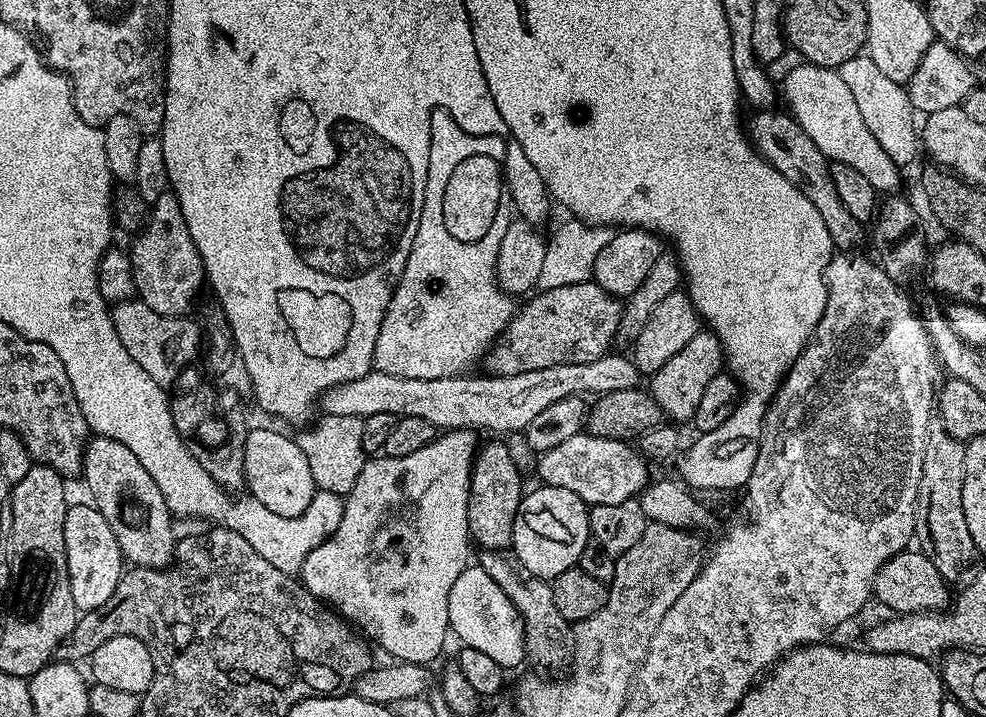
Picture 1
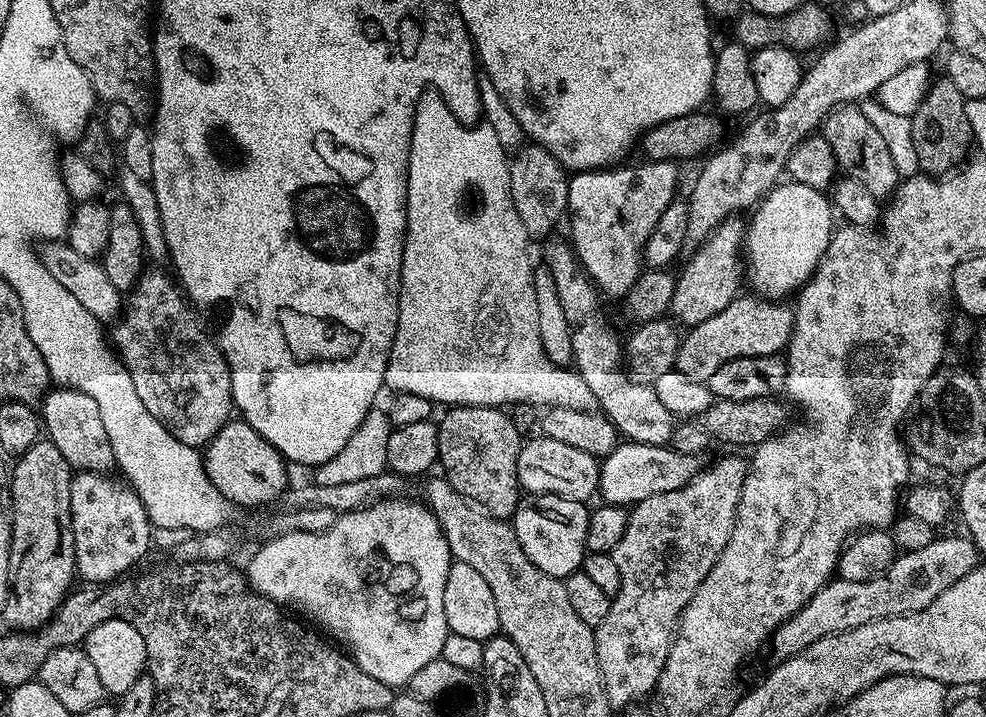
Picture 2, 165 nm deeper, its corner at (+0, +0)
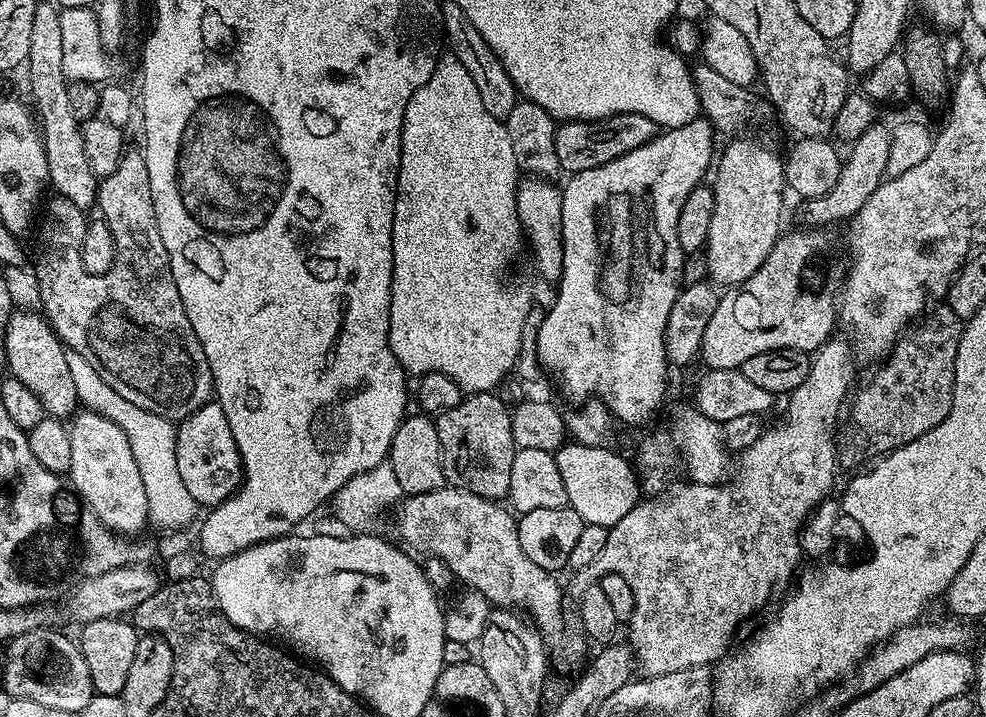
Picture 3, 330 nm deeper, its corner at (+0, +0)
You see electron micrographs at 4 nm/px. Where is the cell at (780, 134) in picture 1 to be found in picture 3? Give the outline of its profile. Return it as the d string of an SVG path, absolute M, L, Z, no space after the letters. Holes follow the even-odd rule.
M623 112L617 116L607 116L604 120L569 120L561 123L556 129L554 151L558 162L565 173L571 174L582 170L594 170L594 166L606 166L606 162L614 162L634 150L649 144L658 135L658 126L650 118L633 112Z

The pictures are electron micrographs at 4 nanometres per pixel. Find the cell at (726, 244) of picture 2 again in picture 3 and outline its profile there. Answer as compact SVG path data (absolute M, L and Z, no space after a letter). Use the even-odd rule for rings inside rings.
M729 139L724 153L721 156L719 153L714 164L716 184L711 185L714 218L710 222L706 245L708 276L723 286L745 284L758 266L766 262L770 250L774 250L782 235L780 211L784 208L786 193L784 160L756 140L740 139Z

